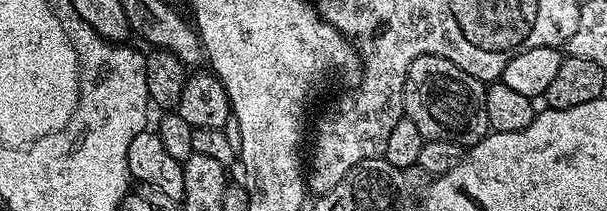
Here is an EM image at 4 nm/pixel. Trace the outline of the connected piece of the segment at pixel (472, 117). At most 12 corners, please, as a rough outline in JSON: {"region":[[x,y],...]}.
{"region":[[439,56],[408,66],[405,119],[423,141],[479,144],[483,81]]}

